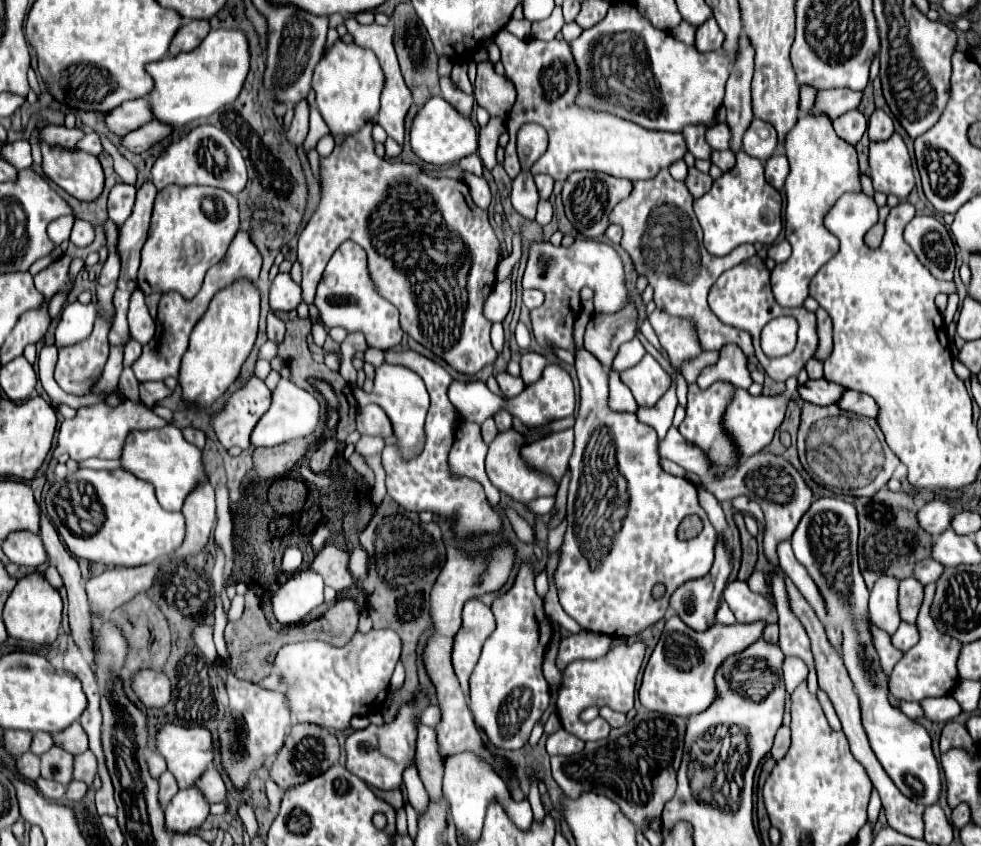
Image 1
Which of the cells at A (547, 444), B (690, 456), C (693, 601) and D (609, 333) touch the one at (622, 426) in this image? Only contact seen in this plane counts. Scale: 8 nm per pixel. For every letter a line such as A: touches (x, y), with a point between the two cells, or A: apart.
A: touches (573, 447)
B: touches (657, 449)
C: touches (695, 577)
D: touches (596, 358)

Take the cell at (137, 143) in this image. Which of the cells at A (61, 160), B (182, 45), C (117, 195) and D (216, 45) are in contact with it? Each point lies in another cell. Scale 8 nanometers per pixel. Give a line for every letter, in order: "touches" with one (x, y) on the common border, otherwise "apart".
A: apart
B: apart
C: apart
D: touches (163, 122)

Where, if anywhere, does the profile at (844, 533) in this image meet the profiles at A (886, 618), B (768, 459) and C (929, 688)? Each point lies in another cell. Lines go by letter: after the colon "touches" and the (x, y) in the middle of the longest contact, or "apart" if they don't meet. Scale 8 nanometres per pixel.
A: touches (867, 607)
B: touches (800, 519)
C: touches (887, 685)

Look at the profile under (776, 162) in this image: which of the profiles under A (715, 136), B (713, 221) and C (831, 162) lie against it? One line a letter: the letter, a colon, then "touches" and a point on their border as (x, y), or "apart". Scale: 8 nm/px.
A: apart
B: touches (766, 179)
C: touches (788, 167)

